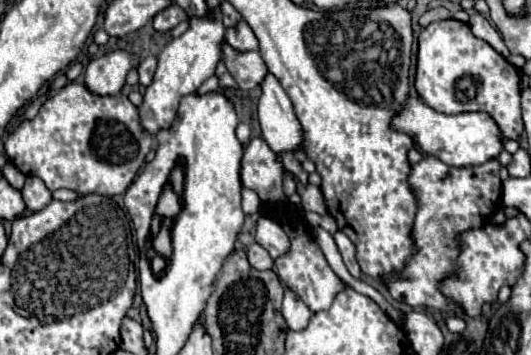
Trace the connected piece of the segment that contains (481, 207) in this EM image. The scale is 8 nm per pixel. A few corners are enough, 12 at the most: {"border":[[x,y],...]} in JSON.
{"border":[[499,160],[411,168],[417,252],[387,290],[409,306],[461,314],[437,290],[455,234],[499,208]]}

